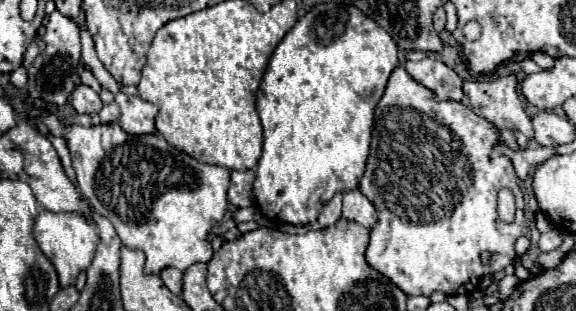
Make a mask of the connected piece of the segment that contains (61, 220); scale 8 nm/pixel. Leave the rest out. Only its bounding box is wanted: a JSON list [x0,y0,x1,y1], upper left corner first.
[34,210,100,288]

